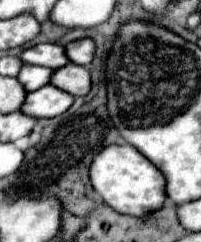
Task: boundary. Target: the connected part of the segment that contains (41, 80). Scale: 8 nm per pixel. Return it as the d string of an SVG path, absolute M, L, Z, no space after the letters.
M23 66L17 74L17 80L19 84L27 90L27 92L33 92L45 84L49 84L49 78L51 78L51 68L43 68L43 66Z

